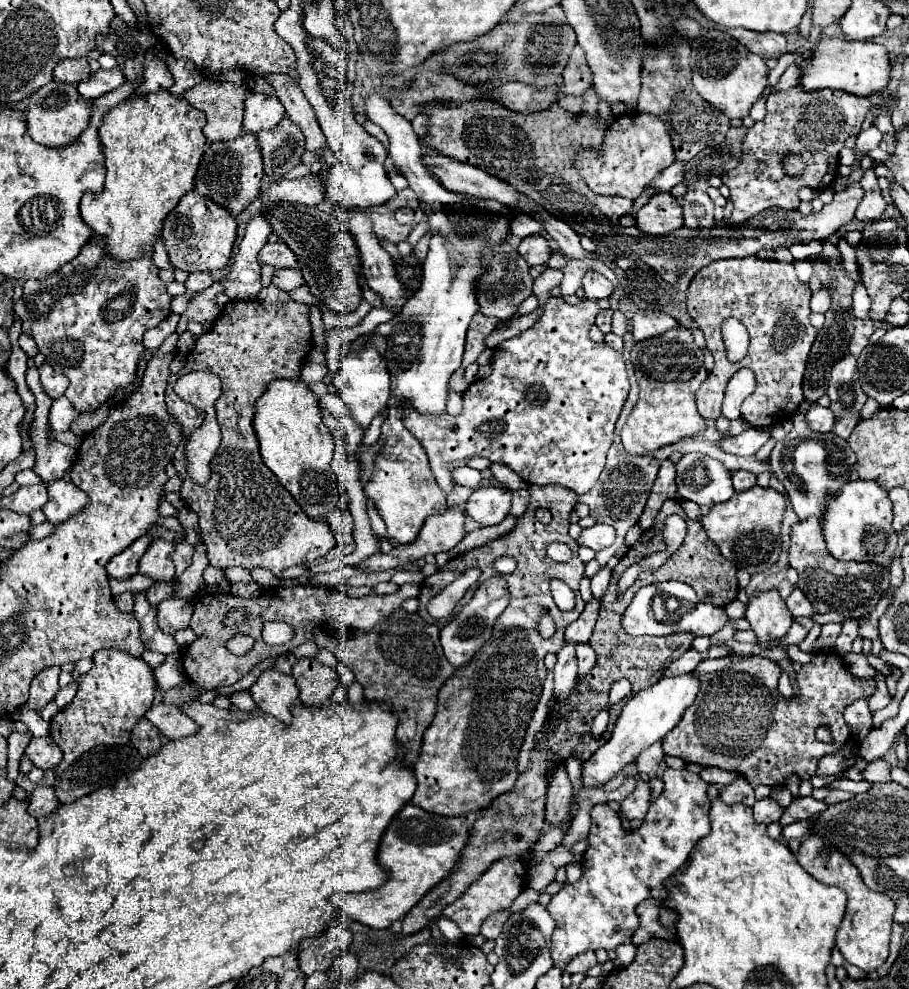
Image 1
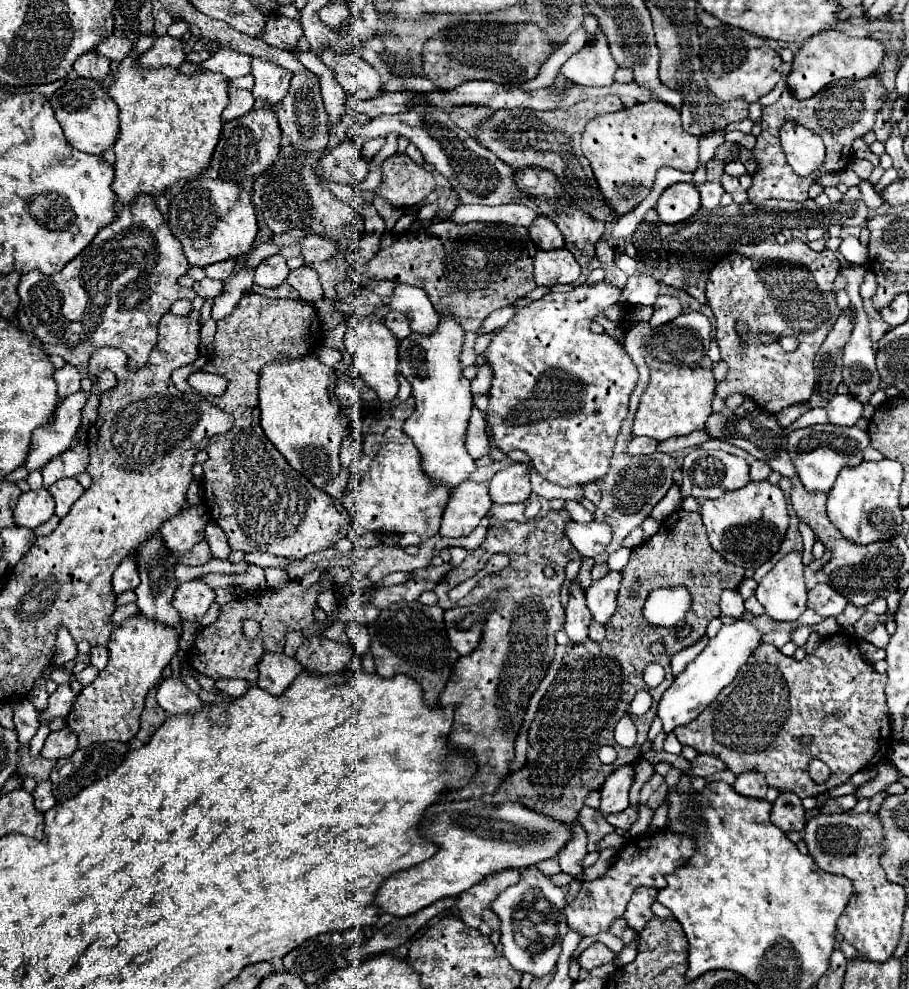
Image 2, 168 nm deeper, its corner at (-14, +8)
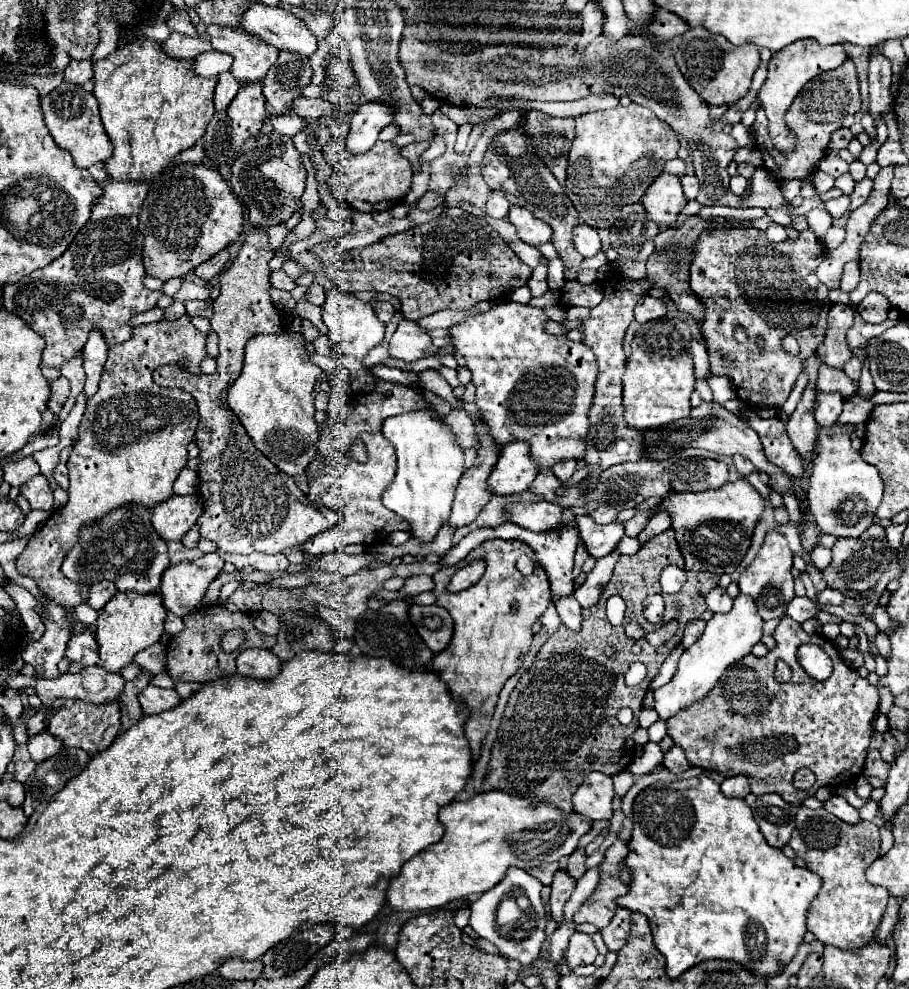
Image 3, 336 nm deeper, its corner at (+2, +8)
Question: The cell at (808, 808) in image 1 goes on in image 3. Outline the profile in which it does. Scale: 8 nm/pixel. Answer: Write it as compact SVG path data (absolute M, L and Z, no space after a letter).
M832 795L830 799L826 799L824 801L824 809L828 813L836 815L838 819L846 821L846 823L858 823L860 821L858 811L852 805L848 805L848 801L844 797L840 797L840 795Z

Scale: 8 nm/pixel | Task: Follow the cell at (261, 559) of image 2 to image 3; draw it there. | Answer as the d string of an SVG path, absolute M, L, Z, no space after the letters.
M218 553L202 555L196 561L182 561L170 565L162 575L160 595L166 611L186 617L198 611L208 585L218 577L224 567L224 559Z

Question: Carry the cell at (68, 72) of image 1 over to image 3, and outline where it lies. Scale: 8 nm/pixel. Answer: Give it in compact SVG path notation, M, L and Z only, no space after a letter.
M72 61L64 69L64 81L84 85L92 79L92 61Z

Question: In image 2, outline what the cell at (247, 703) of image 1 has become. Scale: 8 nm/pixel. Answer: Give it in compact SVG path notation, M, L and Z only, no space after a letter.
M220 679L220 681L216 681L216 691L220 693L220 695L228 695L228 697L240 697L240 695L244 695L246 693L246 689L250 687L252 683L246 683L246 681L242 681L242 679Z

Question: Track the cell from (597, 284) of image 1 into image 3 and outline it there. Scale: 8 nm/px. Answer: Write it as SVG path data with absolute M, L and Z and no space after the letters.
M580 225L574 231L574 247L578 249L578 253L582 257L594 257L600 253L602 245L600 245L600 237L596 233L596 229L588 227L588 225Z

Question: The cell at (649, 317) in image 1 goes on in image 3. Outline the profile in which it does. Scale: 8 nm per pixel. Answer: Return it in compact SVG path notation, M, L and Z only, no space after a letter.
M644 295L636 309L634 309L634 315L636 315L636 321L638 323L646 323L646 321L652 321L652 319L660 319L666 315L666 305L662 303L662 299L654 299L650 295Z

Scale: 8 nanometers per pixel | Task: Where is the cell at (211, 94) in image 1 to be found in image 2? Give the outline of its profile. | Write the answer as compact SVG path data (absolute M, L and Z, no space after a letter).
M230 87L230 105L224 109L222 119L224 119L224 121L236 119L236 117L248 113L252 107L254 107L254 97L252 97L250 91Z

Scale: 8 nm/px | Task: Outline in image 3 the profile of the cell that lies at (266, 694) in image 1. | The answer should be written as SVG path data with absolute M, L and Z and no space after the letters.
M246 649L238 653L236 657L236 667L238 675L260 679L260 681L270 681L280 673L282 661L268 649Z

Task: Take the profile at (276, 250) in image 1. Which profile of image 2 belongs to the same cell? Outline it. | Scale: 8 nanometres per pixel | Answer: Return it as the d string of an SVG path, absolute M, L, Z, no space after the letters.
M308 235L300 245L302 245L302 255L306 263L326 261L328 257L334 257L340 251L340 245L336 241L322 235Z

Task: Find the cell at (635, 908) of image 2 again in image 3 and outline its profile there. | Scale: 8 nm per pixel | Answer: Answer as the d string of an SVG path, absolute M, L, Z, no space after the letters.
M617 838L614 845L606 851L606 857L600 865L600 883L596 887L596 891L592 893L592 897L578 909L578 913L574 915L574 923L592 923L598 929L604 929L610 919L614 917L618 905L616 899L620 895L628 893L628 887L624 883L620 883L620 879L616 879L616 871L618 865L626 859L628 855L628 847L626 841Z

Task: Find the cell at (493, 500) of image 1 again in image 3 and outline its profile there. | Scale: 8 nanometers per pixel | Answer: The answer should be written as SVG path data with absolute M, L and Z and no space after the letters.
M510 443L510 447L500 449L498 463L488 477L488 491L492 495L514 495L530 487L536 477L536 467L528 459L526 443Z

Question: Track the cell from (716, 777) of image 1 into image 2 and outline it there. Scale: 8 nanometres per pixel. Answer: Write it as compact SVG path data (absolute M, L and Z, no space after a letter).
M698 755L698 757L692 761L692 771L694 771L694 775L698 775L698 777L710 777L712 773L718 773L718 771L722 771L722 769L726 769L726 765L724 765L720 759L712 757L712 755Z

